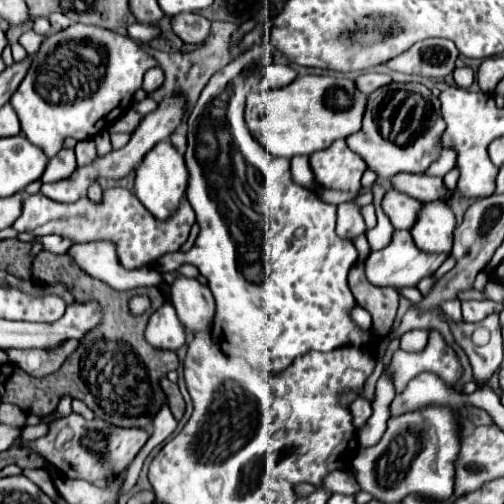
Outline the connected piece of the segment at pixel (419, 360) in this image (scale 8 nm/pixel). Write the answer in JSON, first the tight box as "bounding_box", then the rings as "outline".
{"bounding_box":[387,331,463,395],"outline":[[[439,331],[429,333],[429,343],[423,351],[405,353],[397,349],[393,353],[393,361],[389,363],[387,371],[397,395],[405,391],[411,379],[415,379],[419,373],[425,373],[425,371],[435,373],[449,387],[455,387],[463,375],[463,367],[459,363],[457,353],[445,343]]]}

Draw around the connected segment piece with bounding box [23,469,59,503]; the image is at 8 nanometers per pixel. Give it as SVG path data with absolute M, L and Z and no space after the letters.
M25 469L23 475L29 477L29 479L31 479L31 481L51 499L51 501L57 503L57 499L59 499L57 489L53 487L53 481L51 481L51 477L49 477L49 473L47 473L45 469Z

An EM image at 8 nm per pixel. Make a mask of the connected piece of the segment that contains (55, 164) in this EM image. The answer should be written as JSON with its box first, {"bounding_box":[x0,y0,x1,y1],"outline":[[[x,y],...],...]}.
{"bounding_box":[41,149,77,183],"outline":[[[63,149],[53,161],[47,163],[45,173],[41,175],[41,183],[57,183],[57,181],[63,181],[63,179],[71,177],[75,169],[77,169],[75,151],[73,149]]]}

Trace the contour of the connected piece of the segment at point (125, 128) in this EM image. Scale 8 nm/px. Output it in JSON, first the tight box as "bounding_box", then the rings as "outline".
{"bounding_box":[109,109,143,133],"outline":[[[129,109],[129,111],[125,111],[115,123],[113,123],[113,127],[109,129],[109,133],[135,133],[135,129],[139,127],[139,123],[141,123],[141,119],[143,119],[143,115],[141,113],[137,113],[135,109]]]}

